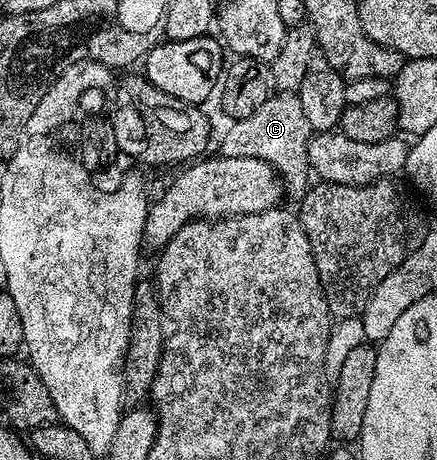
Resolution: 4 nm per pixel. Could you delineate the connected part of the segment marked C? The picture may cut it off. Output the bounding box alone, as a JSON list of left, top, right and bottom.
[223,93,313,199]

